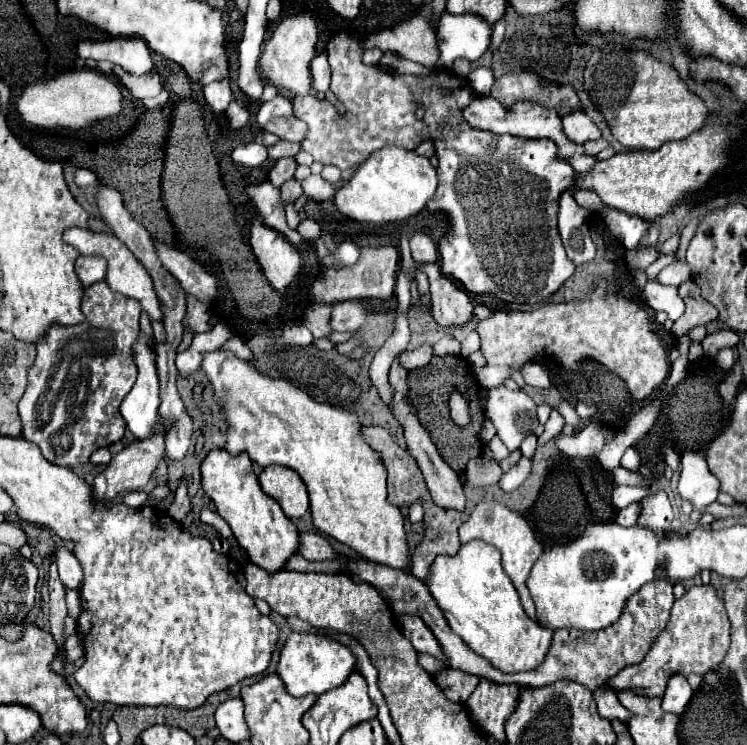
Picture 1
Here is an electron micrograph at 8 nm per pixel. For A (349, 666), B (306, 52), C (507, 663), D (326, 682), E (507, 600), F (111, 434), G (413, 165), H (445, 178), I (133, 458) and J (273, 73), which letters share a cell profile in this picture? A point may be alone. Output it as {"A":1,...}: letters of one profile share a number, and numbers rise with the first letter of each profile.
{"A":1,"B":2,"C":3,"D":1,"E":3,"F":4,"G":5,"H":6,"I":7,"J":2}

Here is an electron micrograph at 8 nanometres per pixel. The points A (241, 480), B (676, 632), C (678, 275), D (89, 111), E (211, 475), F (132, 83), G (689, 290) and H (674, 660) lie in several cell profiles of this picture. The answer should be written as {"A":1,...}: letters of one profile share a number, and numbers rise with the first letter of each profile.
{"A":1,"B":2,"C":3,"D":4,"E":1,"F":5,"G":6,"H":2}

